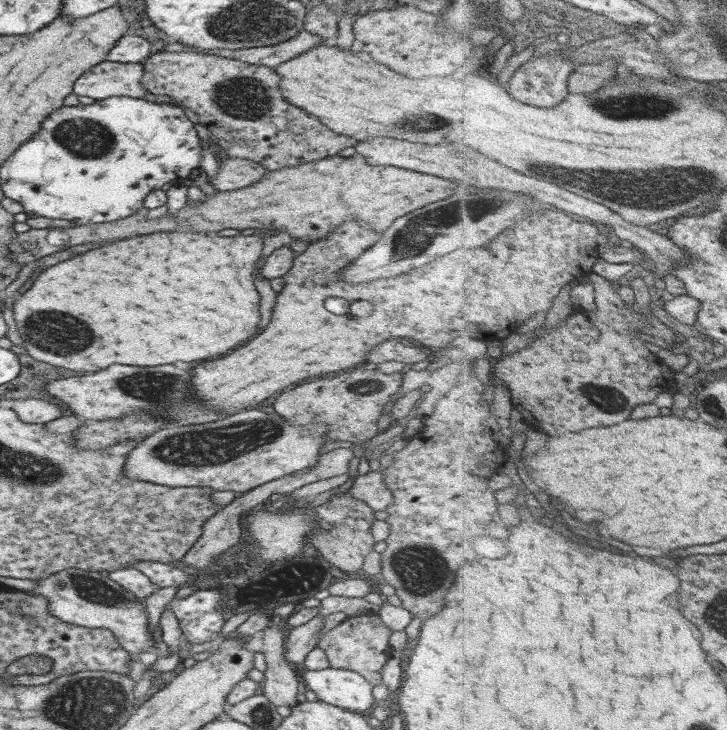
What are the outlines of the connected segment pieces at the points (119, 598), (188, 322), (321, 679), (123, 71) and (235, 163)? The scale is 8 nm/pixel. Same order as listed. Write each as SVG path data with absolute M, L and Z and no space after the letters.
M65 568L47 578L36 579L35 583L37 586L31 588L31 593L47 599L48 614L51 616L78 627L109 629L119 646L133 655L139 652L155 653L155 642L147 627L148 614L145 606L137 601L132 592L125 590L109 577L101 576L99 572Z
M157 232L157 234L145 234L135 236L127 240L119 240L95 250L89 250L85 254L79 254L75 258L69 258L65 262L59 262L51 266L49 270L41 272L27 292L23 292L13 302L12 317L18 336L22 339L22 346L30 357L36 361L46 362L48 365L61 367L67 370L80 371L82 374L95 372L101 368L107 368L111 364L127 364L127 366L159 366L159 364L173 364L177 360L181 362L193 362L193 360L205 360L217 354L225 354L231 348L235 348L239 342L251 338L257 332L259 322L259 296L253 286L253 266L257 258L261 256L262 238L259 234L249 236L231 236L231 238L209 238L201 234L179 234L179 232Z
M301 670L306 690L314 692L317 700L349 712L365 712L374 704L372 686L363 675L352 670Z
M104 61L75 78L73 93L95 101L116 96L141 98L146 93L139 83L141 76L142 63Z
M228 157L225 160L218 160L218 169L216 175L210 179L212 187L219 192L229 192L245 186L251 186L267 174L265 167L237 157Z

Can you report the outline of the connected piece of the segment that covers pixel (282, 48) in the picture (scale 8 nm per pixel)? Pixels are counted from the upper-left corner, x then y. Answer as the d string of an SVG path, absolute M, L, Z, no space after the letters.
M300 31L293 38L279 42L273 46L259 46L255 48L239 48L239 50L220 51L215 48L214 55L229 56L240 62L253 64L256 66L265 66L275 69L277 66L288 62L291 58L296 58L299 54L307 52L309 48L315 48L319 44L328 43L328 38L320 37L319 35L309 32Z

